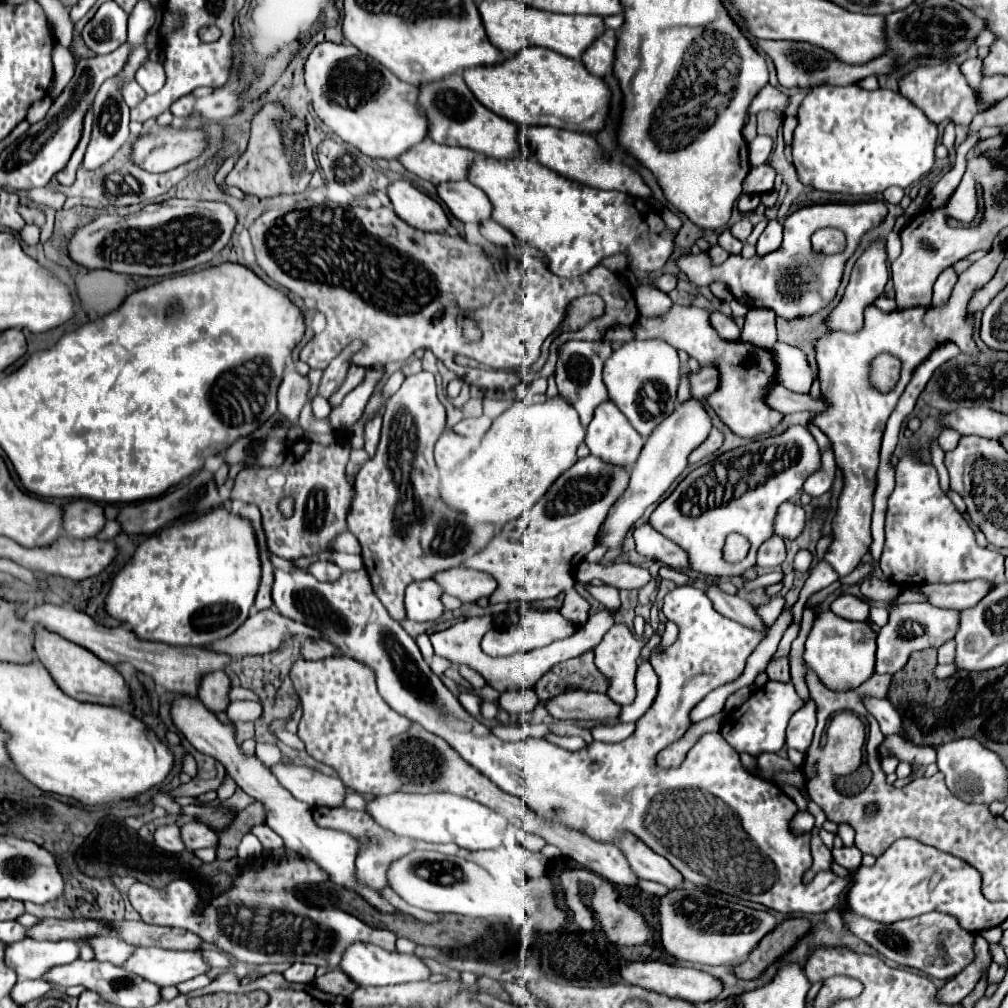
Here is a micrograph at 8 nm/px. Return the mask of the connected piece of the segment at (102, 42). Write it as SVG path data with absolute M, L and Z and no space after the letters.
M102 3L96 15L82 29L84 43L98 55L112 53L126 41L128 15L114 3Z

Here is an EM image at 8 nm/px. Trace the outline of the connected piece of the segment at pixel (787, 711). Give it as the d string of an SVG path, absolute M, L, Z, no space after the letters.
M768 681L764 687L756 689L742 707L730 711L724 717L720 733L738 753L744 751L744 753L754 755L754 757L760 755L760 751L776 753L784 747L786 725L788 725L790 717L802 707L802 703L804 701L798 697L792 683L772 683L772 681Z

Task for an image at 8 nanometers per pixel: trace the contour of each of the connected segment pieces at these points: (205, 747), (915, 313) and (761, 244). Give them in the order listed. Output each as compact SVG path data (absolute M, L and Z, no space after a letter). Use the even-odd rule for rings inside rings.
M180 697L174 701L172 721L186 735L186 739L190 741L192 747L196 747L200 753L210 755L216 761L220 761L226 769L226 775L230 775L242 791L246 791L250 797L254 797L256 801L260 801L264 805L266 825L284 839L286 849L296 851L300 857L312 859L324 873L328 873L328 877L334 885L340 885L344 889L358 893L364 901L368 901L382 915L398 915L398 909L382 897L380 889L362 885L358 881L354 859L362 847L360 839L352 837L346 831L318 827L314 823L312 808L306 803L298 801L296 797L292 797L292 793L288 793L284 787L280 787L278 779L272 775L272 771L268 771L268 767L256 755L246 755L240 749L240 745L234 739L234 729L230 725L220 723L198 699L192 699L192 697Z
M992 249L988 255L984 255L982 259L978 259L976 263L972 263L968 269L960 274L954 291L952 291L952 299L948 303L948 307L944 309L934 309L934 307L916 307L916 309L904 309L904 311L892 311L892 313L882 313L874 304L869 305L864 311L864 329L848 335L848 333L830 333L826 337L820 337L816 341L816 351L818 351L818 377L822 381L822 397L828 401L828 411L822 415L816 415L810 419L812 425L816 425L832 443L834 455L836 455L836 463L838 467L844 471L844 491L840 495L840 503L838 503L838 513L834 517L832 523L832 533L834 533L834 541L828 547L824 561L828 561L836 573L840 577L852 573L852 569L862 561L864 553L868 553L870 543L872 543L872 535L870 535L870 517L872 517L872 497L876 491L876 473L878 473L878 453L880 453L880 439L886 427L886 421L890 417L890 413L894 411L900 395L904 393L906 385L910 383L910 377L914 373L914 369L942 343L952 341L956 343L962 351L968 353L976 353L976 345L972 341L972 319L966 319L966 305L968 299L972 297L974 289L978 289L980 285L984 285L988 279L992 279L992 275L996 273L1000 261L1004 259L1004 251L1002 249ZM888 351L894 357L898 357L902 361L902 373L900 373L900 381L896 385L894 391L882 395L876 389L872 389L872 385L868 383L868 365L870 361L882 353Z
M768 221L768 227L762 231L758 243L756 243L756 253L766 255L774 249L778 249L782 243L782 225L778 221Z

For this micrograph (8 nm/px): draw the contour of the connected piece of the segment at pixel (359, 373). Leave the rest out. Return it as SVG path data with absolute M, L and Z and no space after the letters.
M352 365L352 367L348 369L348 375L346 375L346 379L344 379L342 387L336 391L336 395L332 395L332 399L328 399L328 401L330 401L330 405L332 405L332 407L340 405L340 401L344 399L344 395L346 395L346 393L350 393L354 387L358 387L358 385L364 381L364 373L366 373L366 369Z

